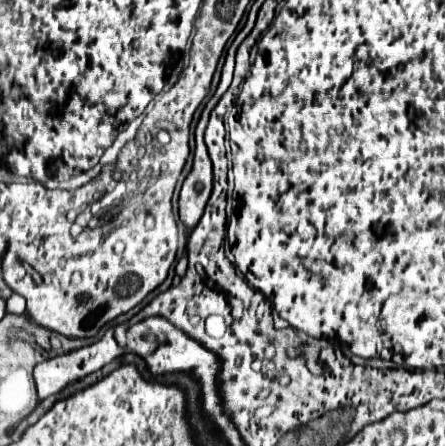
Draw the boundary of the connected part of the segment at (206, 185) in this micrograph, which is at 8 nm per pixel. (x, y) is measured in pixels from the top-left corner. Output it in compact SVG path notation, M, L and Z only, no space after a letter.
M195 138L195 140L197 140L197 148L195 148L193 168L187 174L179 192L179 218L189 230L197 226L203 214L203 208L211 194L211 180L213 180L207 146L203 138Z

